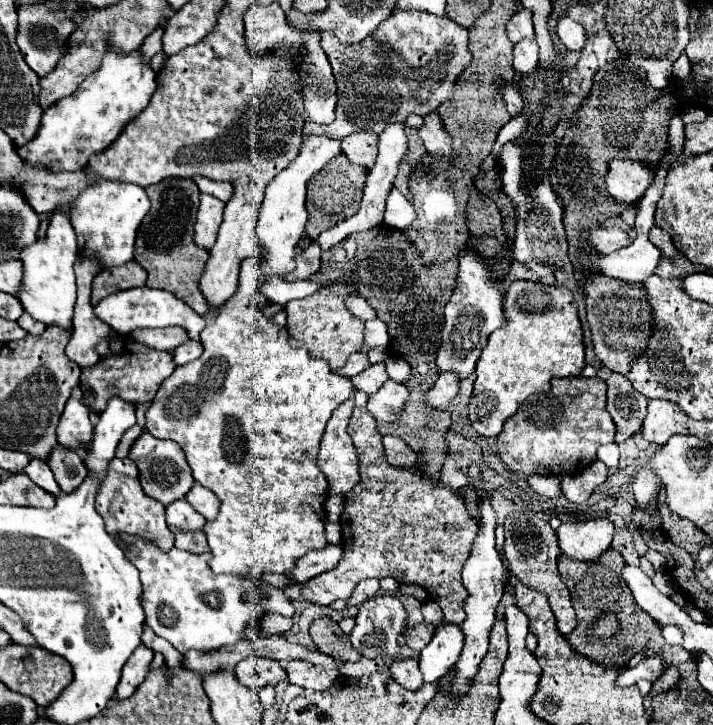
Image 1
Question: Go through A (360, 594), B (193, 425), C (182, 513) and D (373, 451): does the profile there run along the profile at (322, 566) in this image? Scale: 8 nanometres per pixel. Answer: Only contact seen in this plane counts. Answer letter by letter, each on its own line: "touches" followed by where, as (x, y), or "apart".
A: apart
B: touches (303, 555)
C: apart
D: touches (320, 573)

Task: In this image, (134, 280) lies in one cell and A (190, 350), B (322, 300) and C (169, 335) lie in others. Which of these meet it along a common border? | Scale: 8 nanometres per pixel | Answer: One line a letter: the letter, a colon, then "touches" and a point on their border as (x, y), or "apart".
A: apart
B: apart
C: apart

